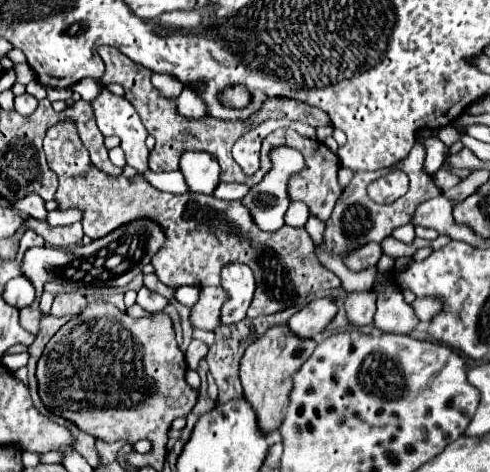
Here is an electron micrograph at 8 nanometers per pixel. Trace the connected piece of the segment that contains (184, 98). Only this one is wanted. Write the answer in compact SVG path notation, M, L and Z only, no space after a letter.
M182 90L182 94L176 98L176 112L188 120L204 118L206 116L206 106L202 102L202 96L196 90Z

